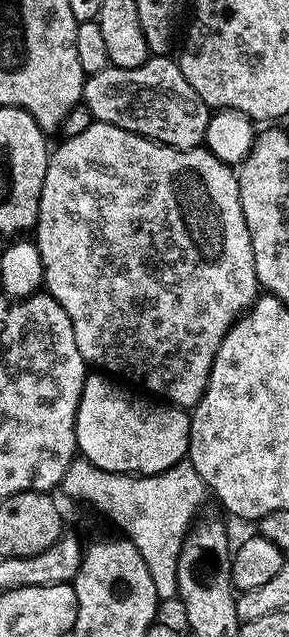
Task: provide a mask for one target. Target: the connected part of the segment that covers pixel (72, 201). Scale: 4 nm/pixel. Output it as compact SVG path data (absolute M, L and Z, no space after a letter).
M93 121L89 129L85 129L85 133L63 139L60 144L56 151L54 148L50 152L47 161L45 185L41 185L39 219L33 228L33 241L39 246L43 262L46 294L57 300L65 313L69 313L73 337L77 337L77 349L84 363L108 376L118 377L120 380L128 379L129 382L152 391L147 392L152 396L160 395L163 398L160 400L172 407L194 409L205 393L211 366L225 333L229 333L240 315L249 310L261 294L253 261L253 245L249 229L245 225L245 213L241 213L238 174L233 170L232 164L221 162L206 146L200 145L182 151L147 139L136 131L126 131L117 125L98 121Z

